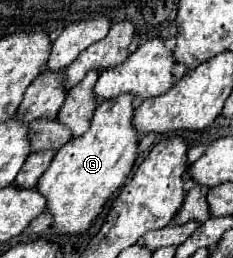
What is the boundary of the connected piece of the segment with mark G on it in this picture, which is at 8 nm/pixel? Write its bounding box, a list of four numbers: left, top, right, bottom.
[36,92,140,234]

